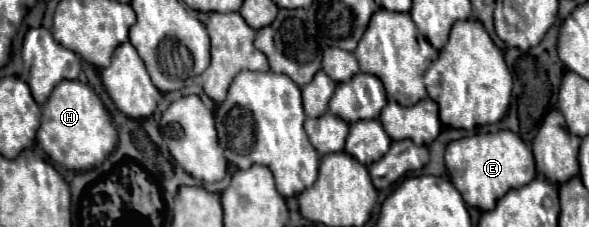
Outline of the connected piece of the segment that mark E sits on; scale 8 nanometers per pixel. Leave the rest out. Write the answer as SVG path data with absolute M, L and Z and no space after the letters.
M497 131L487 135L463 137L459 141L451 141L445 151L447 173L463 195L465 203L477 207L481 211L489 211L495 203L509 191L521 185L527 185L535 179L535 161L531 149L523 143L523 139L513 131Z

